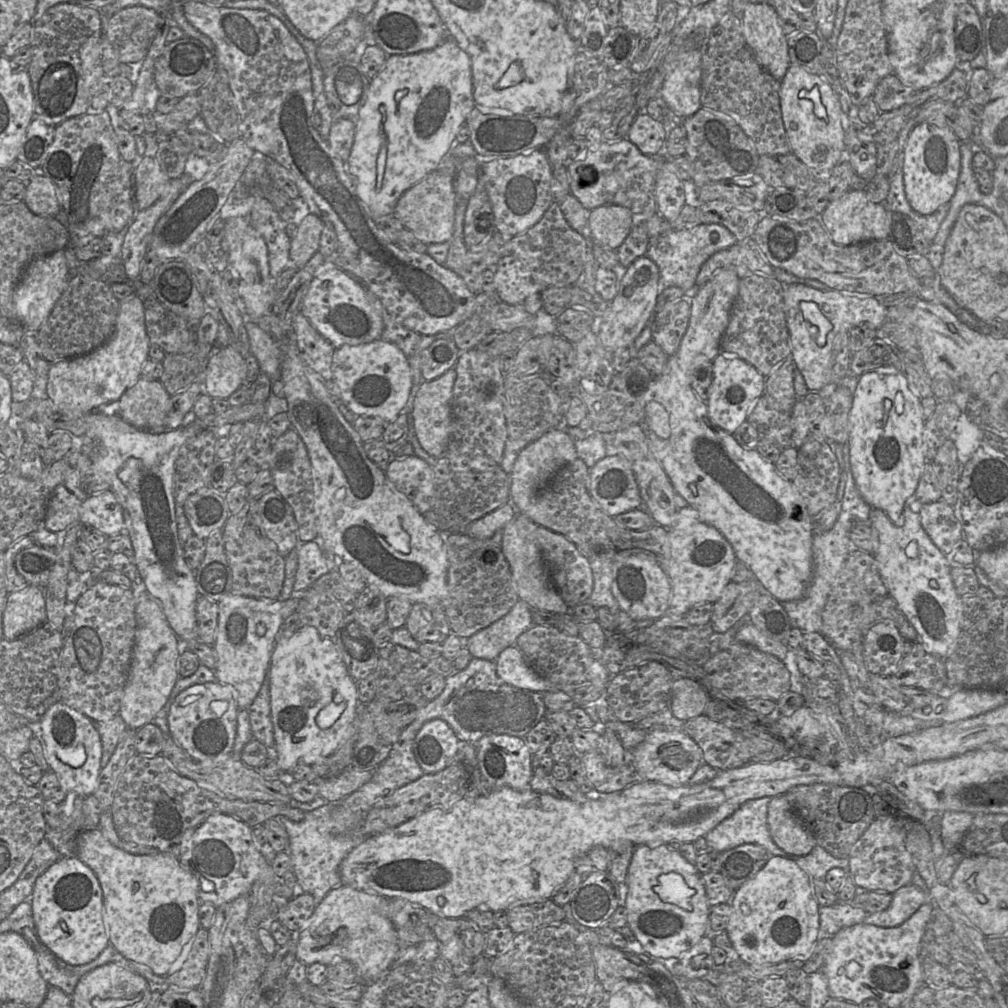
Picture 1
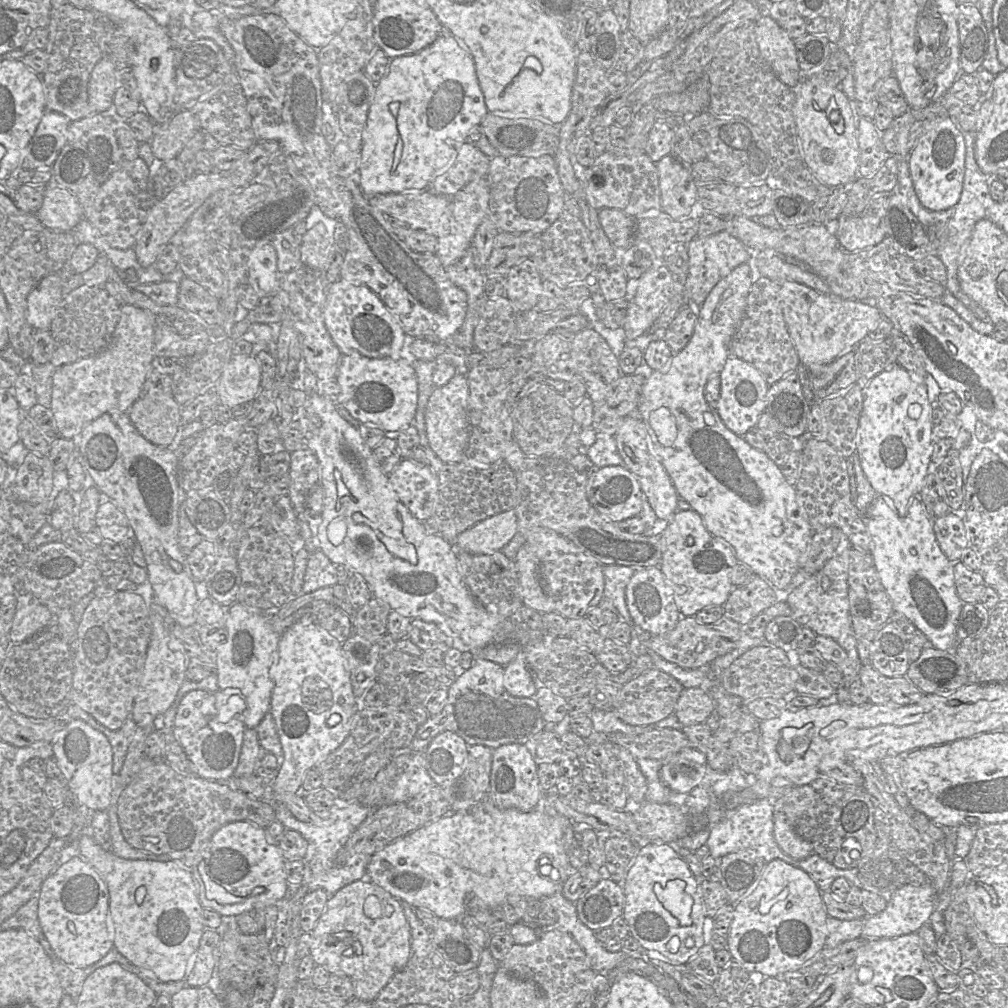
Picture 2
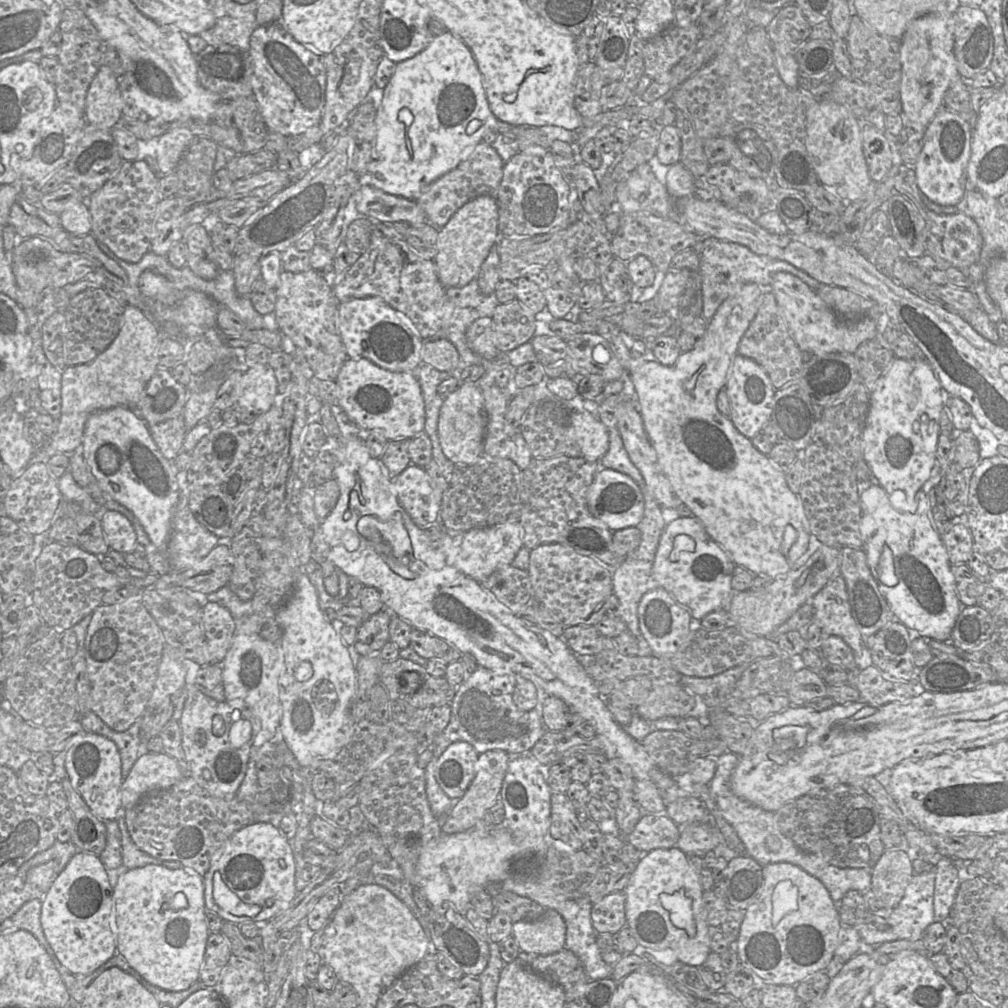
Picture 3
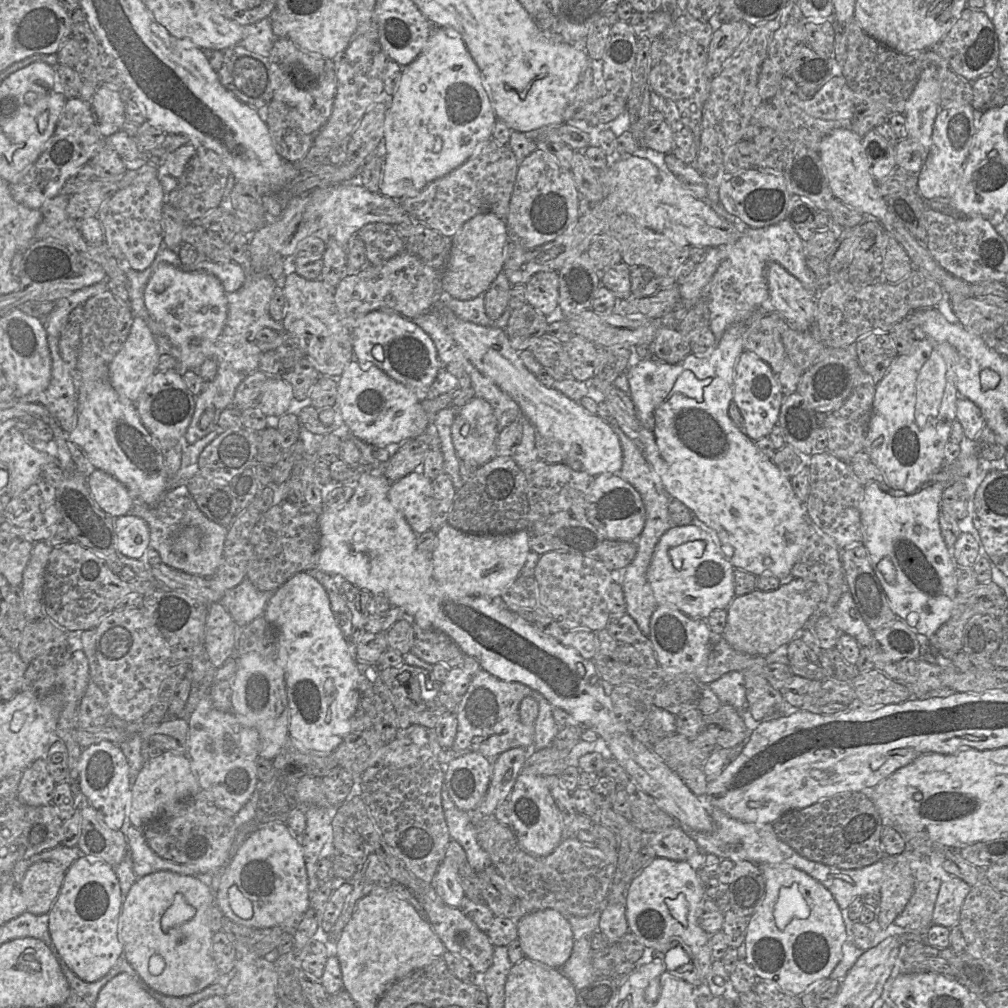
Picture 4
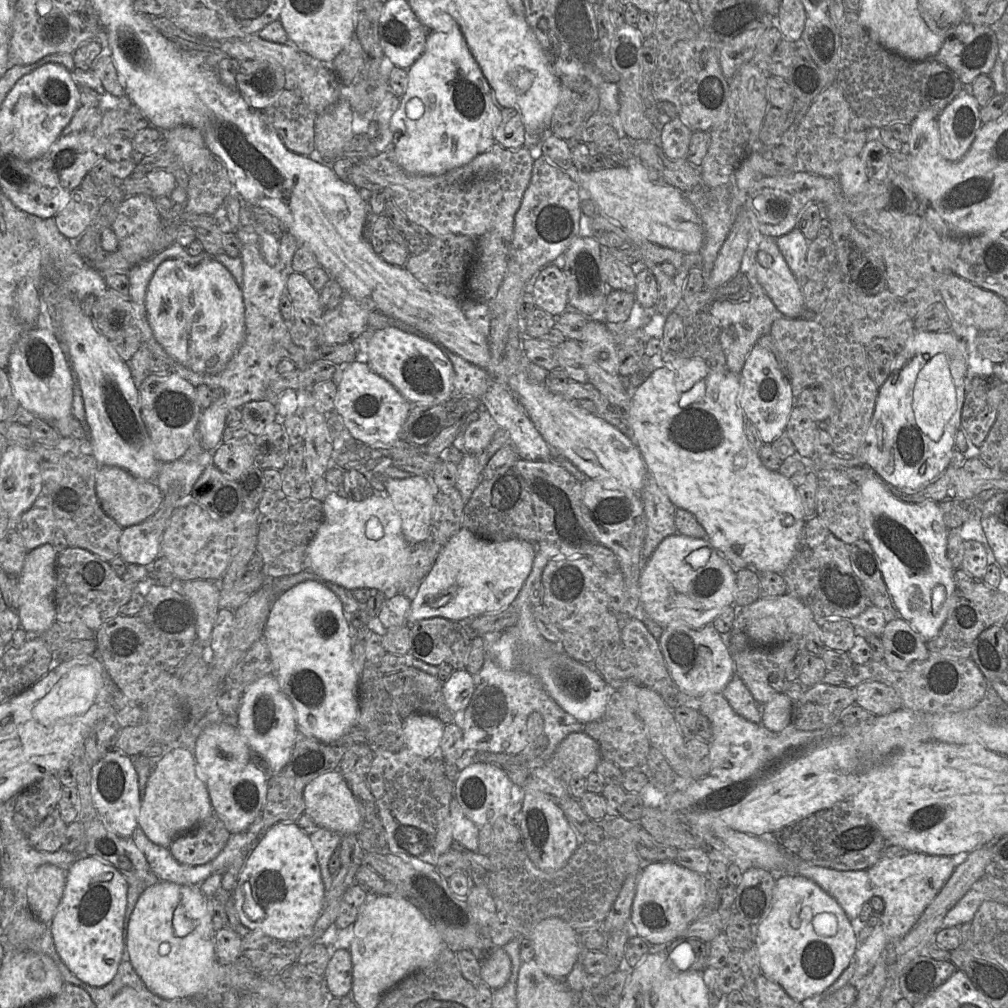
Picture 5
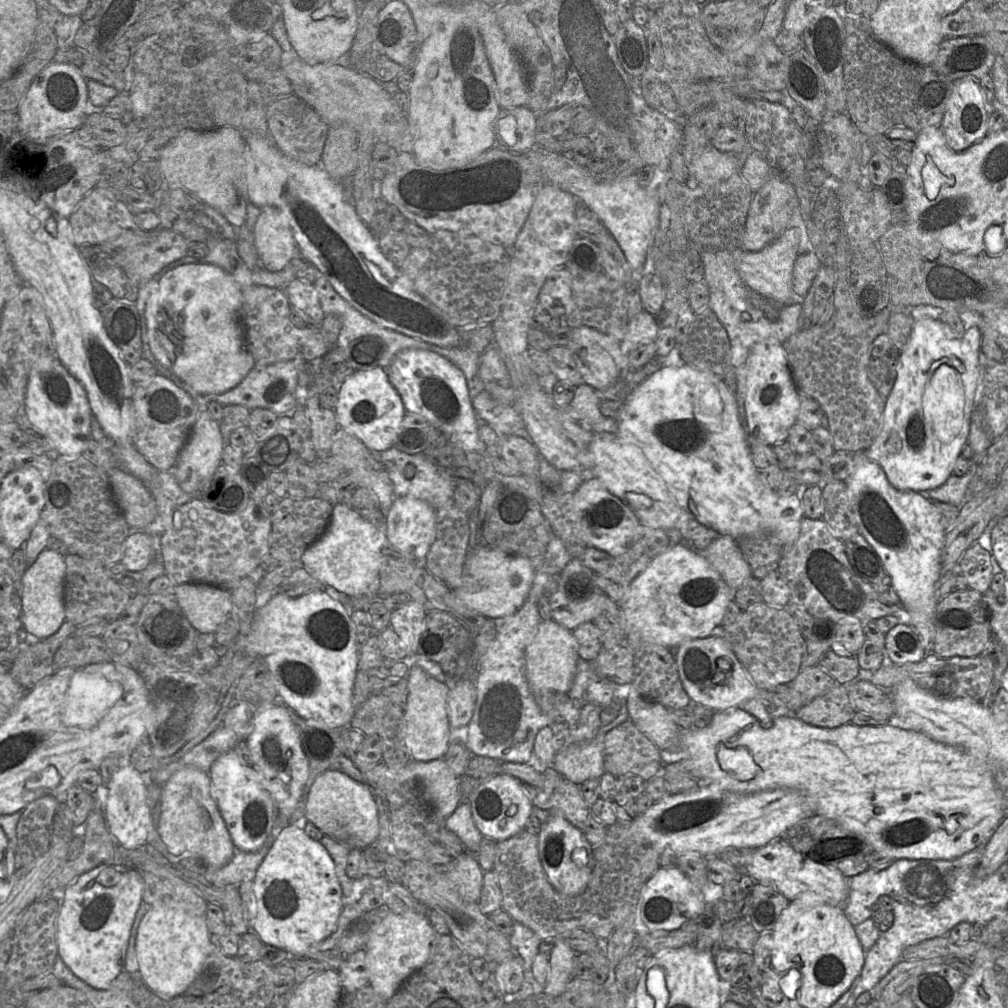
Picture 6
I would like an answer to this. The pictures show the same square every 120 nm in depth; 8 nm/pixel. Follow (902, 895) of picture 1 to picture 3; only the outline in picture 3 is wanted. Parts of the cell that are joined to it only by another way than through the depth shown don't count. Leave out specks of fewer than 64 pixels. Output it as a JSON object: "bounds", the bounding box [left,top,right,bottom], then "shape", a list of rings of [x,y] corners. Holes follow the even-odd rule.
{"bounds":[856,870,935,944],"shape":[[[934,870],[914,874],[905,889],[904,896],[900,903],[890,910],[888,916],[886,917],[888,928],[885,930],[878,930],[876,928],[869,928],[868,926],[857,926],[856,928],[861,940],[865,944],[879,944],[894,940],[916,941],[921,939],[927,926],[935,921],[933,903],[934,887]]]}

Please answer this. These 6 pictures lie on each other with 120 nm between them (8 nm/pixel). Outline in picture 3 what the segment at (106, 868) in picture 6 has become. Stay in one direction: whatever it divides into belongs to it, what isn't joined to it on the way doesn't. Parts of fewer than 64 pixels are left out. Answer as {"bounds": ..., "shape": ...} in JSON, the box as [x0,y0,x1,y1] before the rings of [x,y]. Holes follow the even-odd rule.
{"bounds":[41,852,115,974],"shape":[[[79,852],[71,858],[42,899],[41,925],[59,961],[74,974],[91,974],[115,955],[115,894],[98,855]]]}

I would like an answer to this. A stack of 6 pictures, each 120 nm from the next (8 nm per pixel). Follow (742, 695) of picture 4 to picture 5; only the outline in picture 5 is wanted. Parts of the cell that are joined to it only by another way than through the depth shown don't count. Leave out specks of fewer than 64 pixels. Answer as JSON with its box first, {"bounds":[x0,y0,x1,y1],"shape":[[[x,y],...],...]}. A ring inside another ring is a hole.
{"bounds":[722,675,764,723],"shape":[[[735,675],[722,691],[723,696],[727,699],[736,713],[746,720],[754,723],[762,722],[762,710],[764,704],[759,704],[743,682]]]}

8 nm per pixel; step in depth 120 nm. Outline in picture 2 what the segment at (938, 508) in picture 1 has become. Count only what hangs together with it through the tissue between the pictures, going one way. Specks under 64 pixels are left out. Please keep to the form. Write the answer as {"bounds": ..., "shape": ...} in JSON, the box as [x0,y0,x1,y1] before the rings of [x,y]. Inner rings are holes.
{"bounds":[933,512,970,563],"shape":[[[953,512],[933,520],[933,530],[940,549],[951,563],[959,562],[964,550],[970,546],[963,521]]]}

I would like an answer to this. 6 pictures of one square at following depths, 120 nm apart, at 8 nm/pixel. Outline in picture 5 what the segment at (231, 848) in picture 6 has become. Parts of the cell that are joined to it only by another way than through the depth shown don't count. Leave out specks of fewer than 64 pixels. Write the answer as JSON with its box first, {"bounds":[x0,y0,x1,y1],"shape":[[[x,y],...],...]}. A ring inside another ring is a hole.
{"bounds":[138,747,214,848],"shape":[[[178,747],[169,750],[152,768],[141,799],[138,827],[155,844],[168,848],[183,833],[194,830],[201,822],[214,814],[207,787],[198,772],[191,749]]]}

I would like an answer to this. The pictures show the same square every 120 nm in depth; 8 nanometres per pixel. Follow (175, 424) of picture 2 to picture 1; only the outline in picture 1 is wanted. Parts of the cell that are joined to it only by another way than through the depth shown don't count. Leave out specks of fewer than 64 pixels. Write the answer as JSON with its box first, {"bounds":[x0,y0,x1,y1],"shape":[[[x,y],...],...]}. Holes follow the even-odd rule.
{"bounds":[99,378,170,431],"shape":[[[140,378],[118,401],[99,411],[117,413],[136,429],[167,431],[164,421],[170,410],[170,398],[159,380]]]}

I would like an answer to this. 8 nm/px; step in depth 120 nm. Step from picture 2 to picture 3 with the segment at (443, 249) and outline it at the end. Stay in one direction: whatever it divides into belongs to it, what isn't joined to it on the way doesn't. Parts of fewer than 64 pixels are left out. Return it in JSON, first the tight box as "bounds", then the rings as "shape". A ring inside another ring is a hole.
{"bounds":[434,194,500,288],"shape":[[[484,194],[477,196],[461,206],[449,219],[439,228],[436,255],[434,263],[439,280],[445,288],[463,287],[477,278],[478,272],[491,248],[497,244],[500,237],[498,229],[498,205],[492,195]]]}

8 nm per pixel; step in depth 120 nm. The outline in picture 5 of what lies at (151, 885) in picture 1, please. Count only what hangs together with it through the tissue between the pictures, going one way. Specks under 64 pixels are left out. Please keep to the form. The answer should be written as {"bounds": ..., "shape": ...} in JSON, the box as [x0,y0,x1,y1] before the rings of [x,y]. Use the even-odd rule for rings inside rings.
{"bounds":[126,880,218,1000],"shape":[[[160,880],[140,895],[130,916],[126,948],[145,986],[167,1000],[199,998],[218,986],[215,934],[208,898],[199,886]]]}

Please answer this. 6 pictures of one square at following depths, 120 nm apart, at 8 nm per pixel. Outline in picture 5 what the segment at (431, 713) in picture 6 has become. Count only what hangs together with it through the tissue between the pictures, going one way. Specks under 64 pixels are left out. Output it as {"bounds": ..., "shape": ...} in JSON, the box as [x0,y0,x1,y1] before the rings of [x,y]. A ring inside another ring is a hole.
{"bounds":[404,713,444,759],"shape":[[[415,713],[404,720],[404,747],[424,759],[435,759],[444,732],[437,718]]]}

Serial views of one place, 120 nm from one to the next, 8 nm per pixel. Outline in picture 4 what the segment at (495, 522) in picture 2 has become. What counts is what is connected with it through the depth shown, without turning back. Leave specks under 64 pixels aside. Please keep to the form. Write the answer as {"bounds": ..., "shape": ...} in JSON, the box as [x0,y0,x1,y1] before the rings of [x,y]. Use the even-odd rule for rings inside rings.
{"bounds":[431,524,530,599],"shape":[[[445,524],[437,532],[436,546],[431,554],[433,576],[450,595],[500,599],[504,591],[521,575],[530,551],[525,530],[508,534],[467,534]]]}

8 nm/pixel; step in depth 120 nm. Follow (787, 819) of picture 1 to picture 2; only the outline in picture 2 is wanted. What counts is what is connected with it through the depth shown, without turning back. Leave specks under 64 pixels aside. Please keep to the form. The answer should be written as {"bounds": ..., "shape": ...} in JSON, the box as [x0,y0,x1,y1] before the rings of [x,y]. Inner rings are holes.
{"bounds":[774,811,814,860],"shape":[[[776,811],[774,837],[781,850],[796,860],[805,859],[814,853],[812,844],[794,830],[783,813],[776,813]]]}

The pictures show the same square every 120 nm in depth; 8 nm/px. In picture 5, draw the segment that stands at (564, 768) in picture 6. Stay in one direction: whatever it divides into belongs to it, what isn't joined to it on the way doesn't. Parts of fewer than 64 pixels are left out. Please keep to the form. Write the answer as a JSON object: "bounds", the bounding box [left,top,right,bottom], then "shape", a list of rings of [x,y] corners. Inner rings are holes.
{"bounds":[555,732,602,778],"shape":[[[584,732],[568,735],[555,750],[556,757],[572,776],[587,778],[602,759],[599,741]]]}

